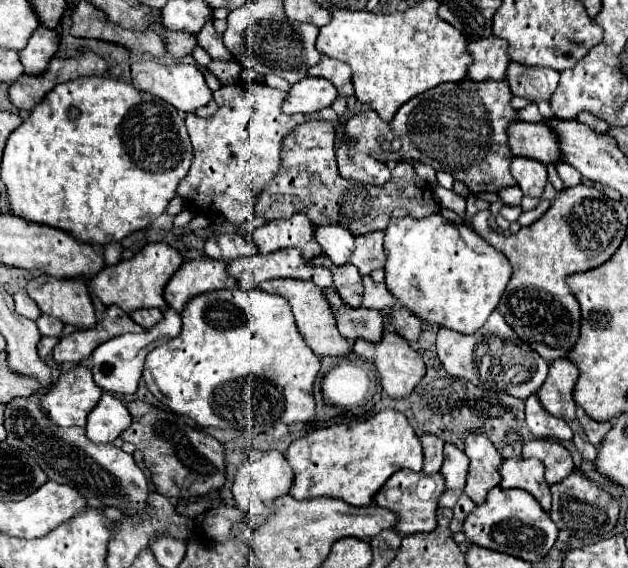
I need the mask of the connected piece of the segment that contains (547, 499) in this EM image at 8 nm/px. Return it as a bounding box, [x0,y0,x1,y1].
[501,458,551,510]

